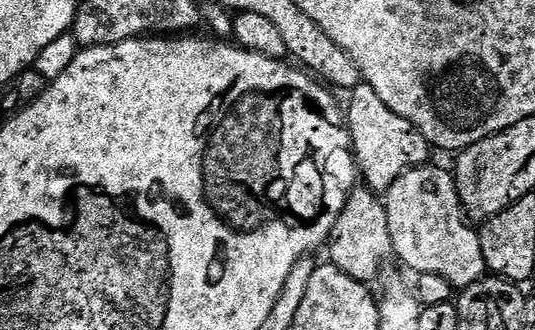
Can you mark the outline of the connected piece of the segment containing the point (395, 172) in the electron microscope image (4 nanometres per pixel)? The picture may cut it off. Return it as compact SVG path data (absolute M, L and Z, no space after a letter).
M361 84L355 90L352 102L346 105L346 124L350 148L355 156L359 172L364 173L363 184L373 194L387 194L402 173L423 166L430 152L427 139L421 135L402 115L394 115L369 85Z

